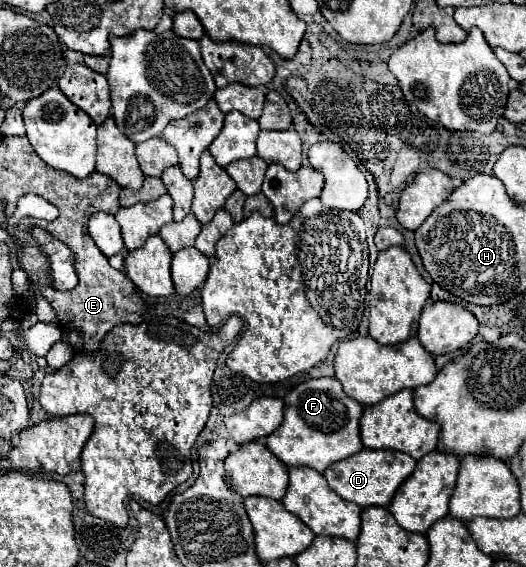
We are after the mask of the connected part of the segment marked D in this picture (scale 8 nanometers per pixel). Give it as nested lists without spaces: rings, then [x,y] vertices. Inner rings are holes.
[[[363,449],[361,453],[357,453],[353,457],[337,461],[333,467],[325,469],[323,475],[325,475],[329,487],[345,501],[357,503],[359,507],[371,507],[371,505],[389,507],[397,487],[405,481],[405,477],[409,477],[413,473],[415,467],[417,467],[417,461],[413,457],[409,457],[407,453]]]

